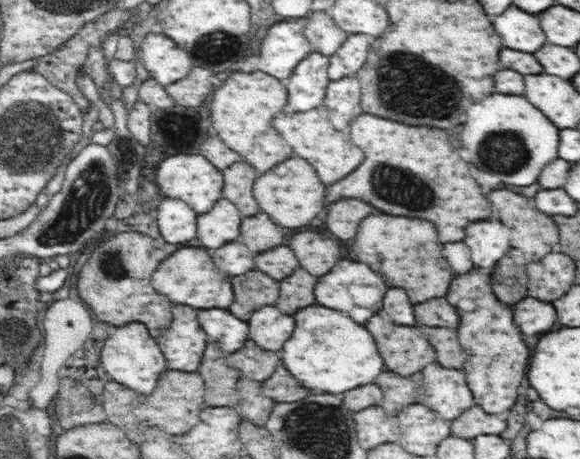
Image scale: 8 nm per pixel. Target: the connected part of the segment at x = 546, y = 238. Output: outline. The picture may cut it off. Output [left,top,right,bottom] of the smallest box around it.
[487,189,560,262]

